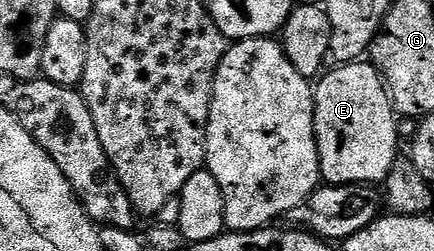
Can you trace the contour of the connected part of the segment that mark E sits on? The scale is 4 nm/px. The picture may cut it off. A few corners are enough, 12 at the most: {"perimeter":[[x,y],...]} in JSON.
{"perimeter":[[372,62],[326,70],[313,116],[321,178],[384,184],[399,119]]}

